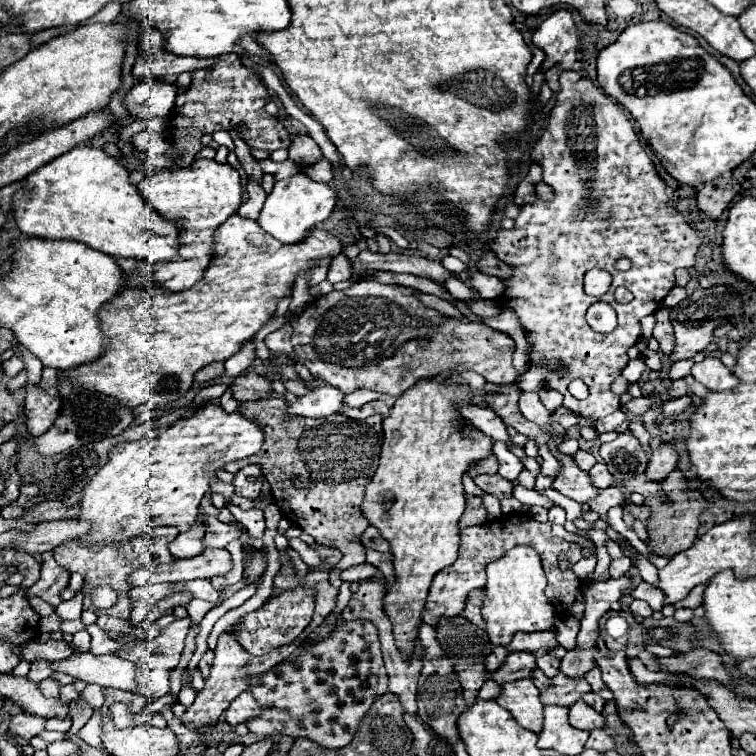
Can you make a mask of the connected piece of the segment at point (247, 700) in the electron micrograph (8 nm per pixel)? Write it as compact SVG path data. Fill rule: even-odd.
M246 690L242 692L242 696L238 696L238 700L234 700L234 704L230 704L230 708L226 710L226 722L230 726L238 726L238 724L244 724L246 720L250 718L256 718L260 716L262 708L258 706L258 702L254 700L252 692Z

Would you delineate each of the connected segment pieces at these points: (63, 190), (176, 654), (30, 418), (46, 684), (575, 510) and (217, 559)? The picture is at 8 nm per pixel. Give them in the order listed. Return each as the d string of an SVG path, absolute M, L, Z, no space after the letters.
M74 148L66 156L58 156L50 164L42 166L38 172L26 178L32 190L30 198L22 200L22 190L14 196L14 218L22 234L46 240L74 240L82 242L98 252L110 254L114 258L136 258L146 262L170 260L180 252L180 222L166 220L150 204L144 202L142 194L130 184L128 170L104 150L98 148Z
M190 616L186 618L180 618L180 620L174 620L172 624L168 624L162 634L158 638L148 638L148 640L134 640L134 642L128 642L128 646L118 652L118 656L124 656L126 660L132 660L134 664L138 664L138 682L142 684L142 694L154 702L158 700L160 696L164 696L168 690L170 690L170 680L168 680L168 670L176 668L178 662L180 662L180 656L182 656L182 650L184 650L184 638L186 638L186 632L190 628L192 620Z
M40 384L26 386L26 400L24 400L24 414L26 426L30 428L32 436L44 434L60 414L60 398L50 396Z
M51 677L44 679L40 683L40 690L46 697L59 697L60 686Z
M548 488L543 491L543 495L547 496L555 502L558 506L562 507L566 512L566 520L574 521L578 518L582 518L583 512L581 505L576 501L563 496L558 491Z
M206 548L200 556L176 560L174 564L162 564L158 568L138 568L130 574L130 584L146 586L158 582L182 582L196 578L224 576L232 570L232 556L226 548Z

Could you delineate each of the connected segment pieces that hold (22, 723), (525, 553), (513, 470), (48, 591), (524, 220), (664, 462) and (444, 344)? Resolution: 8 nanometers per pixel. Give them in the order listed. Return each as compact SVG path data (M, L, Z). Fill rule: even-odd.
M16 714L12 720L10 720L10 732L16 734L16 736L22 736L26 740L30 740L32 736L40 734L46 726L46 720L44 718L38 718L38 716L30 716L30 714Z
M514 546L500 560L490 562L486 582L486 604L482 614L486 618L486 632L494 646L508 646L516 632L538 632L554 626L554 608L544 596L546 574L540 564L540 556L530 546Z
M494 442L494 448L492 448L494 456L498 458L500 462L500 474L506 478L506 480L516 480L516 476L522 472L522 462L508 450L508 446L504 442Z
M52 552L42 554L42 558L44 558L44 562L42 562L40 582L34 584L30 590L26 590L26 598L40 596L40 598L44 598L44 602L58 606L60 604L60 590L68 586L68 572L66 572L66 568L56 564Z
M564 70L560 74L560 92L556 94L556 106L550 114L546 134L538 140L538 144L532 150L532 158L534 162L542 164L542 180L554 188L556 198L550 202L524 204L520 216L516 218L516 226L512 230L500 230L496 240L492 242L492 252L506 264L514 266L514 274L506 280L502 306L516 310L520 324L524 326L530 340L530 360L536 360L532 358L532 352L538 352L554 368L566 368L564 376L550 374L546 378L546 388L562 392L564 406L572 412L600 420L620 408L620 398L612 394L610 384L620 376L622 368L628 362L626 350L636 344L638 336L642 336L640 320L652 314L660 306L664 296L670 292L670 288L674 286L674 270L694 266L694 256L702 240L696 234L696 230L688 226L684 216L668 204L666 186L660 180L652 160L646 156L622 106L612 102L610 96L606 96L598 86L594 86L594 82L588 80L584 70ZM600 220L614 220L616 228L604 230L606 224L600 224ZM620 256L632 260L632 268L628 272L618 272L614 268L614 260ZM590 268L602 268L612 274L612 286L600 298L584 294L582 278ZM618 286L626 286L634 294L634 300L630 304L618 304L614 300L614 290ZM598 300L608 302L618 314L618 326L610 334L594 332L584 318L588 306ZM574 378L584 380L584 384L588 386L590 394L586 400L576 400L568 392L568 384Z
M664 442L658 450L654 450L650 456L645 474L647 480L664 480L678 464L678 452L676 442Z
M368 278L356 280L348 290L334 290L326 296L312 300L304 308L304 312L292 320L292 326L294 360L304 364L314 378L320 378L326 384L340 388L344 394L350 394L358 388L370 388L398 398L422 376L434 376L442 372L450 374L456 368L474 370L494 384L510 384L518 378L512 366L514 340L508 334L480 322L442 316L440 312L424 306L418 298L414 298L412 288L404 286L388 286Z

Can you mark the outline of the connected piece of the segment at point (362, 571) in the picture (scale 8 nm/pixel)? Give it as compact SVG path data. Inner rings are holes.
M358 564L358 566L350 567L342 572L340 578L347 582L360 582L366 578L372 578L378 574L378 568L372 564Z

